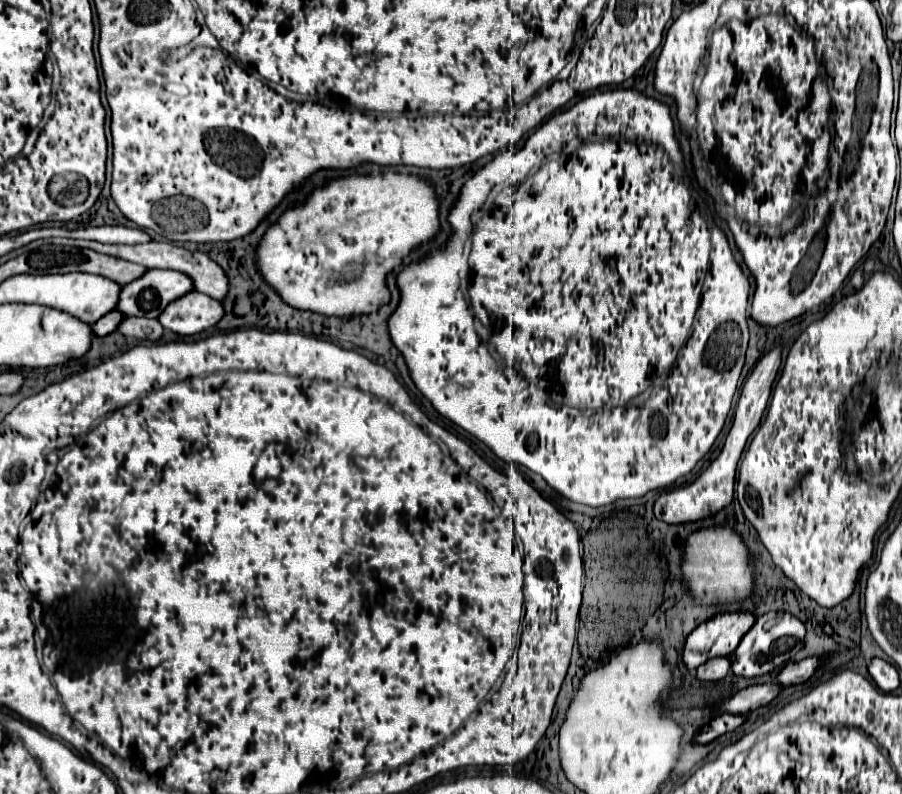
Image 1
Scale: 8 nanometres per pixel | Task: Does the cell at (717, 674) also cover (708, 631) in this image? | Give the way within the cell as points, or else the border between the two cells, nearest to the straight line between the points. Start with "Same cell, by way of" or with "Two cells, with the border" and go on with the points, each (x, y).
Two cells, with the border (694, 673), (699, 666), (705, 664), (707, 660), (711, 660), (711, 658), (718, 658), (723, 656), (729, 657)

